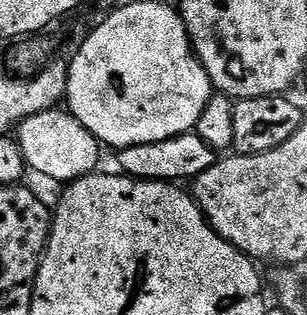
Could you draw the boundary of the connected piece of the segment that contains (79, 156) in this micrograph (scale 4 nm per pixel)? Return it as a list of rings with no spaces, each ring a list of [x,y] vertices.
[[[60,108],[24,120],[16,131],[16,141],[28,168],[39,170],[63,184],[95,173],[102,151],[100,142],[70,112]]]

